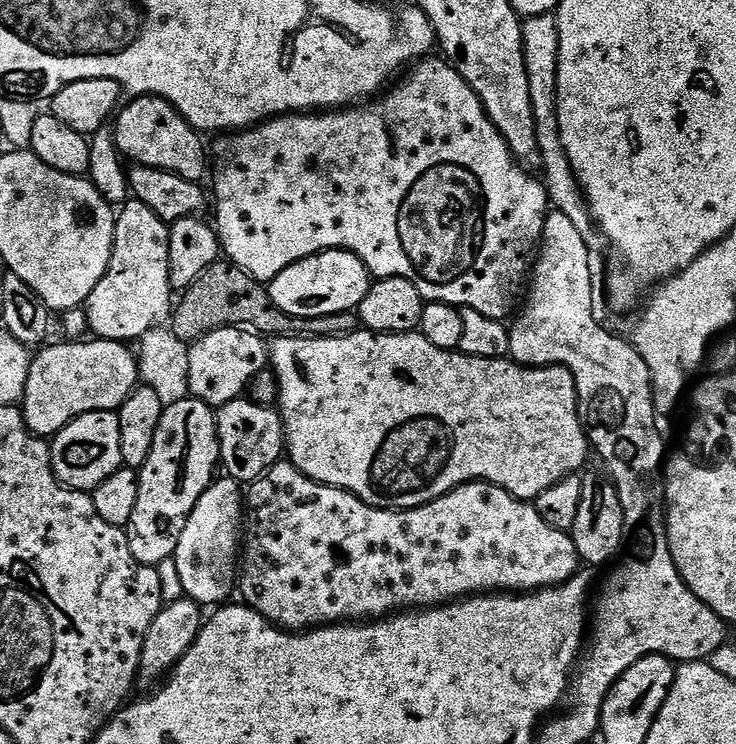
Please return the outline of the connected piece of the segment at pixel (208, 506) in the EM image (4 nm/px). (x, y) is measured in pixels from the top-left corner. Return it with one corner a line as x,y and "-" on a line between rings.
232,477
221,478
215,479
195,504
179,536
173,556
185,595
206,608
223,605
230,598
228,596
231,592
234,592
240,556
240,537
244,520
242,486

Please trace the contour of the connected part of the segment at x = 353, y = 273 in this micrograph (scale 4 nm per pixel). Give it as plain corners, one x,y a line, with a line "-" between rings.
331,248
305,260
294,262
272,280
267,281
268,296
288,316
311,322
314,318
333,316
359,309
362,298
374,283
368,275
368,267
352,252
343,248

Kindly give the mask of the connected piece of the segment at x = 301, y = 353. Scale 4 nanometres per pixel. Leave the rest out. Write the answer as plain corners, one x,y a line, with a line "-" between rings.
357,330
349,336
275,337
270,344
270,368
271,371
276,371
281,398
292,404
292,417
287,417
284,426
287,459
303,476
331,488
346,490
375,508
417,508
473,482
497,484
499,488
505,488
510,495
532,502
538,494
542,494
542,490
550,490
550,486
554,486
562,478
577,475
587,462
590,445
578,414
574,374
570,374
568,368
529,366
512,358
487,360
466,356
459,350
438,350
438,346
431,344
419,331
385,336
382,332
367,330

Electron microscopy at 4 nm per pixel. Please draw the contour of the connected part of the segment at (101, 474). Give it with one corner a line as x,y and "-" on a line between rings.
87,412
51,437
52,469
65,488
91,493
123,465
120,418
116,412

